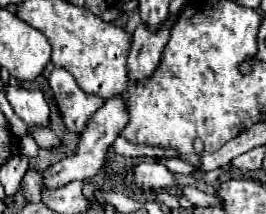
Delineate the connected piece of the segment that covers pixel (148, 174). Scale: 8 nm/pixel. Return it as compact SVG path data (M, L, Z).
M142 161L136 165L134 183L140 189L160 189L160 187L178 185L174 179L174 173L170 173L164 165L154 161Z

